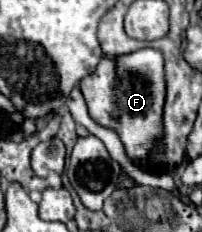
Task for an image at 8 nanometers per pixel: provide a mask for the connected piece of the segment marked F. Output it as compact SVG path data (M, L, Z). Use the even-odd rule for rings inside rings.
M142 48L132 54L120 56L118 60L102 58L98 68L80 80L80 90L86 98L90 116L110 130L114 130L132 160L140 160L144 168L148 154L156 148L156 140L162 136L162 108L166 96L164 82L164 58L154 48ZM118 74L120 86L114 86Z

